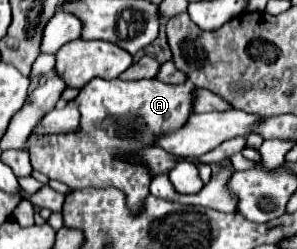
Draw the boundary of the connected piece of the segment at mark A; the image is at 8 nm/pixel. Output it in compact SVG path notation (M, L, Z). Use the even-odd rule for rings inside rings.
M95 78L89 84L81 88L81 94L75 98L79 102L81 110L81 128L77 134L67 134L67 136L31 136L29 138L29 156L31 156L31 166L33 170L39 170L45 174L49 180L59 180L67 184L71 190L81 190L81 188L119 188L127 194L127 206L131 210L141 208L141 200L149 194L149 184L151 184L151 174L147 168L139 164L129 164L121 156L125 152L135 152L145 146L151 146L155 136L159 132L173 132L175 128L183 126L187 122L187 116L193 110L193 92L195 84L189 80L185 84L165 84L161 80L135 80L135 82L123 82L119 78L115 80L101 80Z

